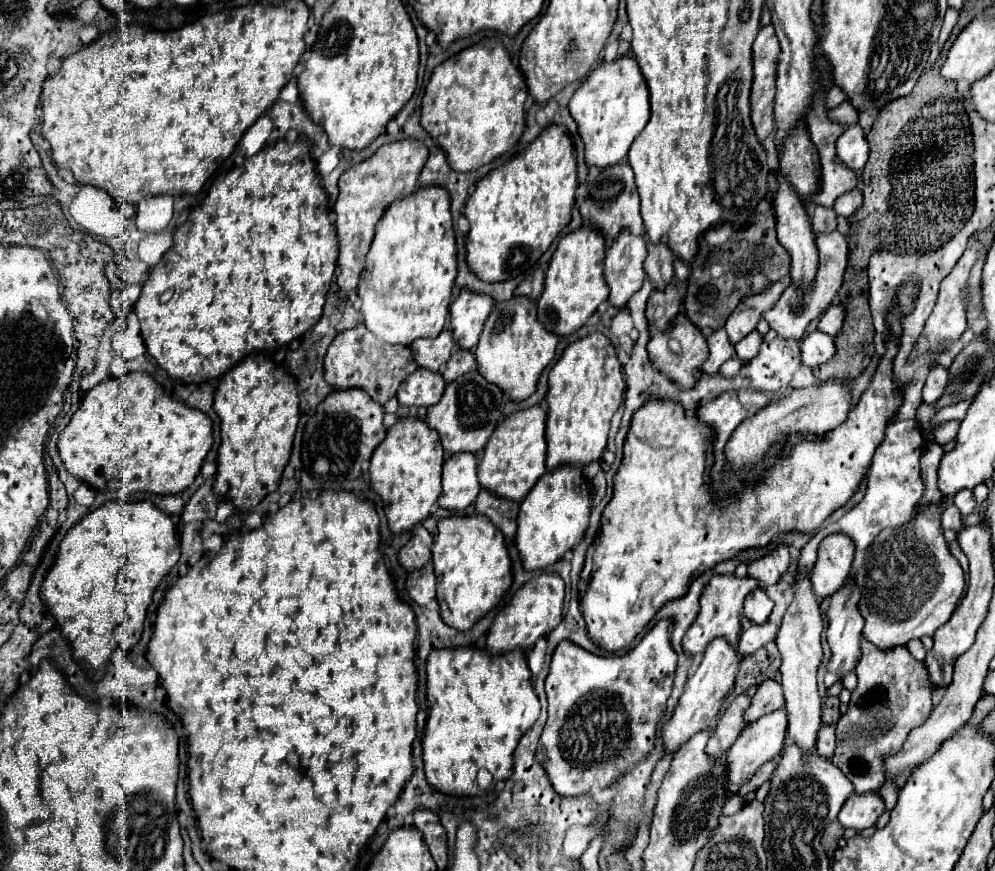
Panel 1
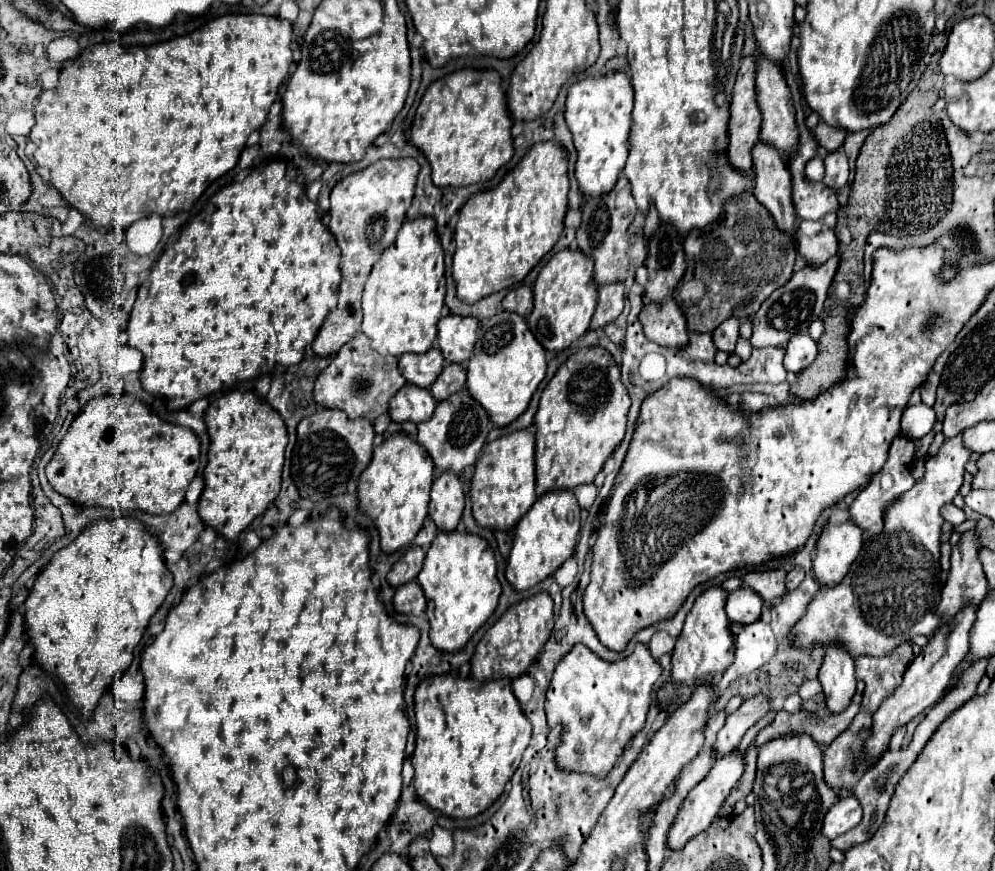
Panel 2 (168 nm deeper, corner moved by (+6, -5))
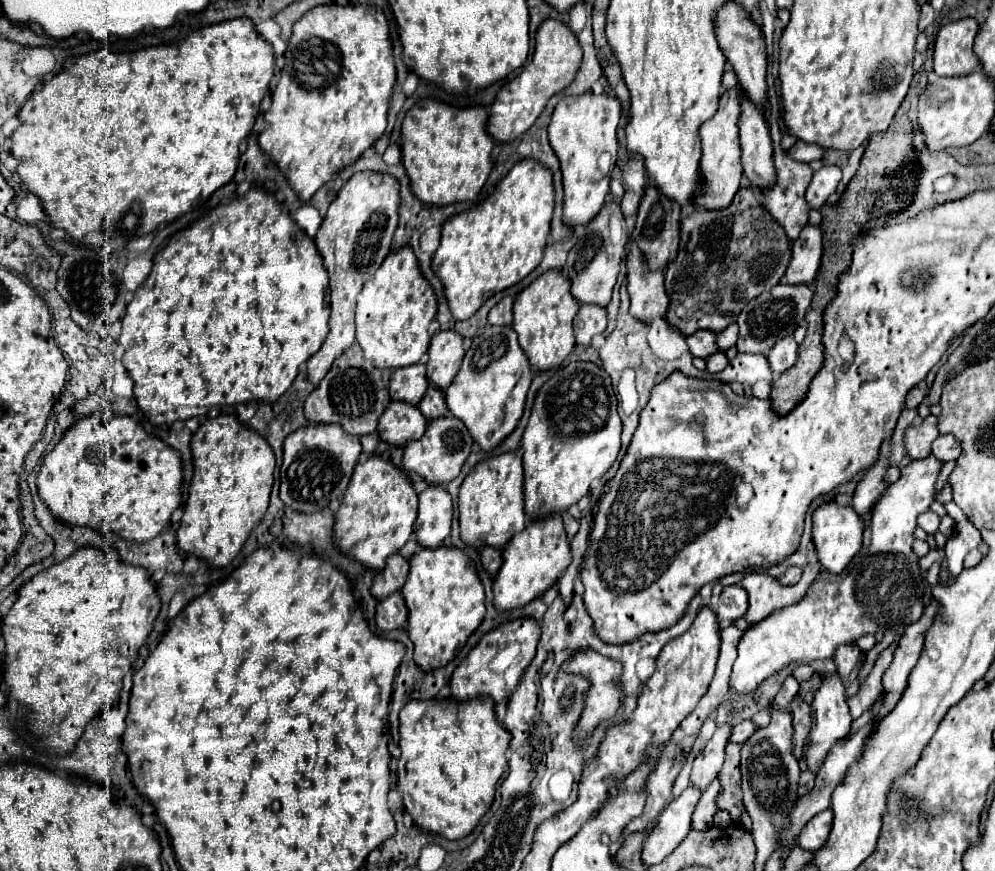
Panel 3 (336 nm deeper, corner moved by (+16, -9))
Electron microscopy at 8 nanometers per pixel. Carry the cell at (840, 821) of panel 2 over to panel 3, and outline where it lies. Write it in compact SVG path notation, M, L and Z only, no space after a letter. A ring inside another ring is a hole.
M826 809L806 823L802 833L798 835L798 847L802 847L804 851L820 849L824 845L824 839L828 839L830 827L832 827L832 809Z

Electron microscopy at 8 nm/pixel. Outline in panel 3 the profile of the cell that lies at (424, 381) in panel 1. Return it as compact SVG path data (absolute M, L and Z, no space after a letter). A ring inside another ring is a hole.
M392 401L378 423L378 435L382 441L404 447L410 441L416 441L426 431L426 419L418 407L404 401Z

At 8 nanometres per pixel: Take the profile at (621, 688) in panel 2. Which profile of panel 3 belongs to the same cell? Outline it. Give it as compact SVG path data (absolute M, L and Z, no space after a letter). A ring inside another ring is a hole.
M578 651L574 653L574 657L570 661L564 663L564 671L568 673L580 673L584 677L590 679L592 683L592 689L588 693L588 705L582 713L582 719L576 727L576 737L578 737L578 743L592 733L592 729L598 725L598 723L604 723L608 719L612 719L616 715L616 709L618 709L618 699L620 699L620 685L616 681L616 677L620 677L620 663L608 659L608 657L602 657L600 653L596 651Z

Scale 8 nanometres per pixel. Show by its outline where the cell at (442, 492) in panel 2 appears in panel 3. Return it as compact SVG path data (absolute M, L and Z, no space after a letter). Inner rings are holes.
M426 487L420 493L416 519L416 541L422 547L436 549L450 535L452 499L444 487Z

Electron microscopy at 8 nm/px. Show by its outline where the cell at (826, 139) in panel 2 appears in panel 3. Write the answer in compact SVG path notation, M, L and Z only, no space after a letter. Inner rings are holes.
M796 141L794 147L790 147L786 151L788 157L792 157L794 161L800 161L800 163L810 163L814 159L822 159L824 155L824 149L816 147L816 145L810 145L810 143L802 143L802 141Z

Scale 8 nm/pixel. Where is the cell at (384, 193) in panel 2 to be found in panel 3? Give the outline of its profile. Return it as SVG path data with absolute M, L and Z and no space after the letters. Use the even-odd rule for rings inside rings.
M364 171L354 175L336 195L328 213L314 237L316 249L324 259L324 267L330 273L330 331L322 347L308 359L306 375L316 387L320 379L330 371L332 363L354 345L354 309L356 297L364 283L376 273L392 247L392 235L398 225L398 181L392 175L380 175L374 171Z

